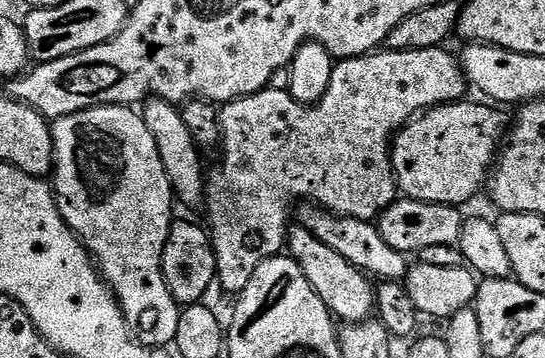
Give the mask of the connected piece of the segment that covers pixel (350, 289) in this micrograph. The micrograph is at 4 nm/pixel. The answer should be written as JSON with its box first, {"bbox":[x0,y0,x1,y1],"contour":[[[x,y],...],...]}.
{"bbox":[287,226,375,324],"contour":[[[300,226],[290,227],[287,232],[287,252],[297,263],[299,270],[303,270],[315,294],[323,298],[323,302],[338,321],[360,324],[362,320],[368,320],[374,315],[375,288],[370,277],[355,266],[351,266],[347,258],[335,254],[331,246],[323,246],[323,242],[315,238],[315,234]]]}

